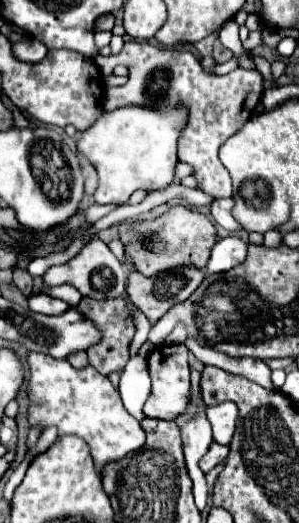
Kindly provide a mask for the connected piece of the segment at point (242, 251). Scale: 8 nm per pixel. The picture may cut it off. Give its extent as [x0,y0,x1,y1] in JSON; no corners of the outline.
[207,237,249,273]

